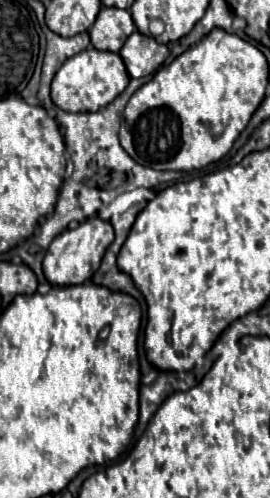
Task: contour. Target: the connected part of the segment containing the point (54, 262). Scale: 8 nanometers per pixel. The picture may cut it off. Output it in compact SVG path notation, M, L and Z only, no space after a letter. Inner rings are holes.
M92 216L92 218L84 220L74 230L64 230L62 234L58 234L52 240L52 244L50 244L50 248L44 256L44 276L54 286L82 284L82 282L90 280L92 274L98 270L100 260L102 260L106 248L112 244L112 240L114 240L112 224L98 218L98 216Z

